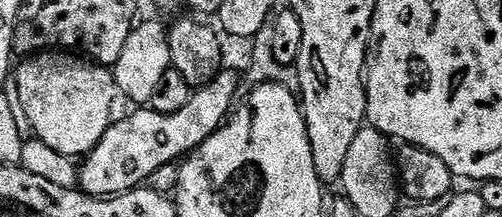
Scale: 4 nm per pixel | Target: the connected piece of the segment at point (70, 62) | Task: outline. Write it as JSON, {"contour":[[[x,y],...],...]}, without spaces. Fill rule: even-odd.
{"contour":[[[39,53],[35,54],[33,57],[26,57],[21,60],[22,63],[17,64],[16,67],[16,79],[18,75],[18,103],[17,106],[20,108],[22,106],[21,114],[24,116],[26,114],[26,119],[30,122],[30,127],[34,130],[33,134],[38,138],[38,140],[44,145],[48,145],[48,149],[56,149],[56,153],[60,153],[61,155],[68,155],[71,157],[86,157],[90,154],[91,151],[97,146],[97,144],[104,137],[105,133],[111,127],[112,120],[115,118],[114,114],[114,98],[119,98],[120,92],[114,81],[114,73],[113,70],[109,66],[99,66],[97,63],[93,61],[84,61],[86,63],[81,63],[81,58],[72,57],[76,59],[69,59],[71,57],[66,53]]]}

